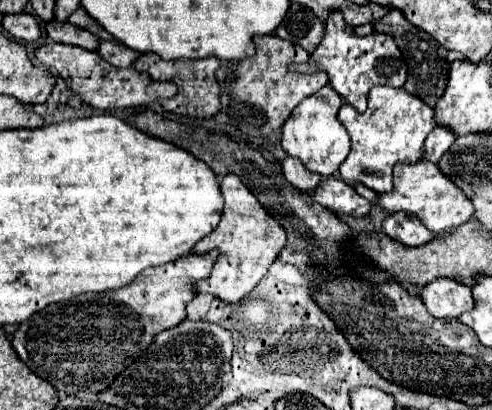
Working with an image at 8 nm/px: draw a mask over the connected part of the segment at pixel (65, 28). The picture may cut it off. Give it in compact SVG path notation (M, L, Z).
M57 20L47 22L45 30L47 30L47 36L53 42L73 44L73 46L79 46L79 48L85 48L85 50L97 50L97 46L99 46L99 40L91 32L81 30L77 26L71 26L69 22L65 22L65 24L61 24Z

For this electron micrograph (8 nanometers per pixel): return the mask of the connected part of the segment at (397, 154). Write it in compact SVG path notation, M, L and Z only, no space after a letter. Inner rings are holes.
M373 86L369 92L369 106L363 114L359 114L353 106L343 104L339 120L351 136L351 152L339 166L339 174L345 182L361 182L375 192L391 190L391 170L397 162L415 164L423 160L423 142L437 126L433 108L403 88L391 86Z

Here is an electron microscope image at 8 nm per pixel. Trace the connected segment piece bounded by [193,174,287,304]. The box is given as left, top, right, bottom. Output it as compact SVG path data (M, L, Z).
M227 174L225 178L221 178L219 188L225 198L221 222L209 236L205 236L205 240L200 240L194 246L196 254L205 254L217 248L219 258L213 266L211 276L193 284L193 288L197 294L211 294L213 298L225 304L237 304L267 274L269 266L275 262L281 248L285 246L287 236L285 230L265 212L265 208L257 202L257 198L245 188L245 184L235 174Z

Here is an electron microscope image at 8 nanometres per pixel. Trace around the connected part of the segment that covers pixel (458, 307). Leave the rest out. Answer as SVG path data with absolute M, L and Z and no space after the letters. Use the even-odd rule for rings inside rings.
M437 278L421 288L421 300L435 318L457 318L473 308L471 288L449 278Z

